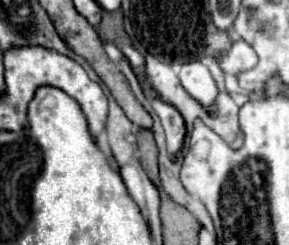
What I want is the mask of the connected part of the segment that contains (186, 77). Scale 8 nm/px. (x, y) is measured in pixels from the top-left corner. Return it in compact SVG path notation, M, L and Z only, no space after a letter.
M201 62L183 64L179 78L181 78L181 84L187 90L187 94L193 100L197 100L203 108L215 106L215 100L219 96L219 88L217 88L211 72Z

